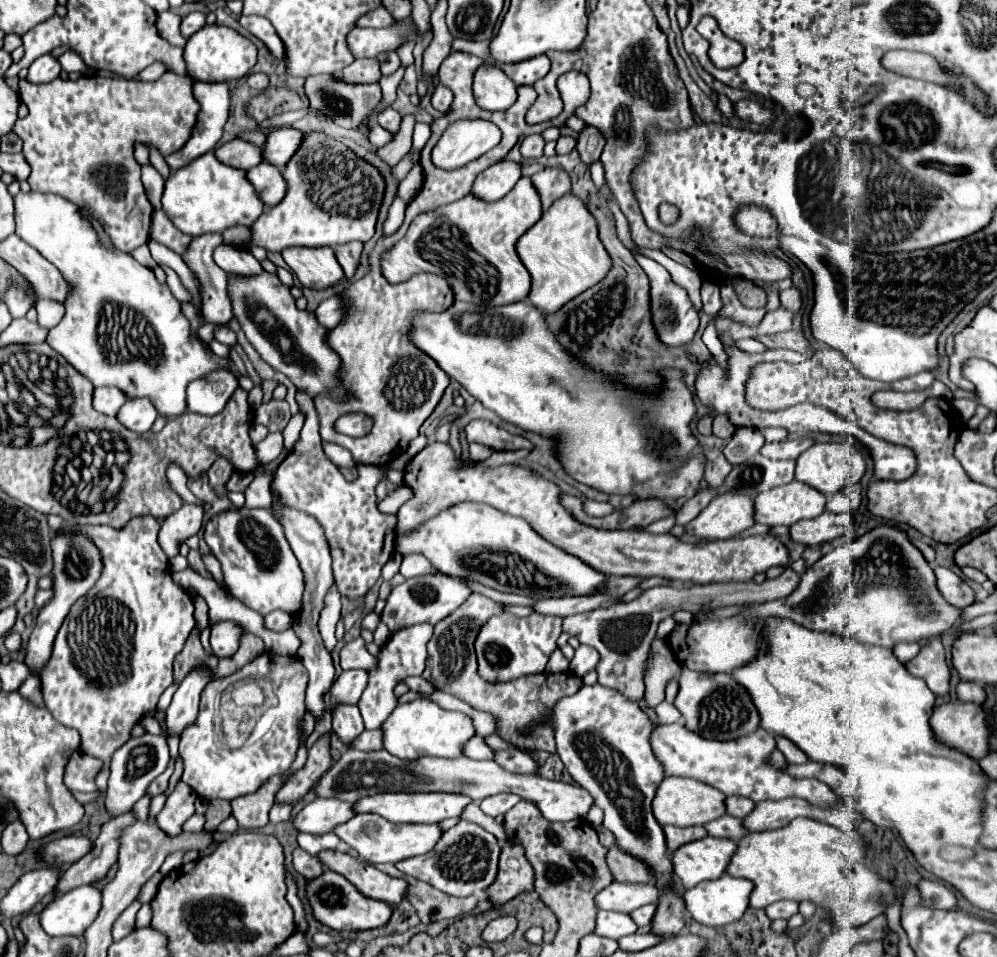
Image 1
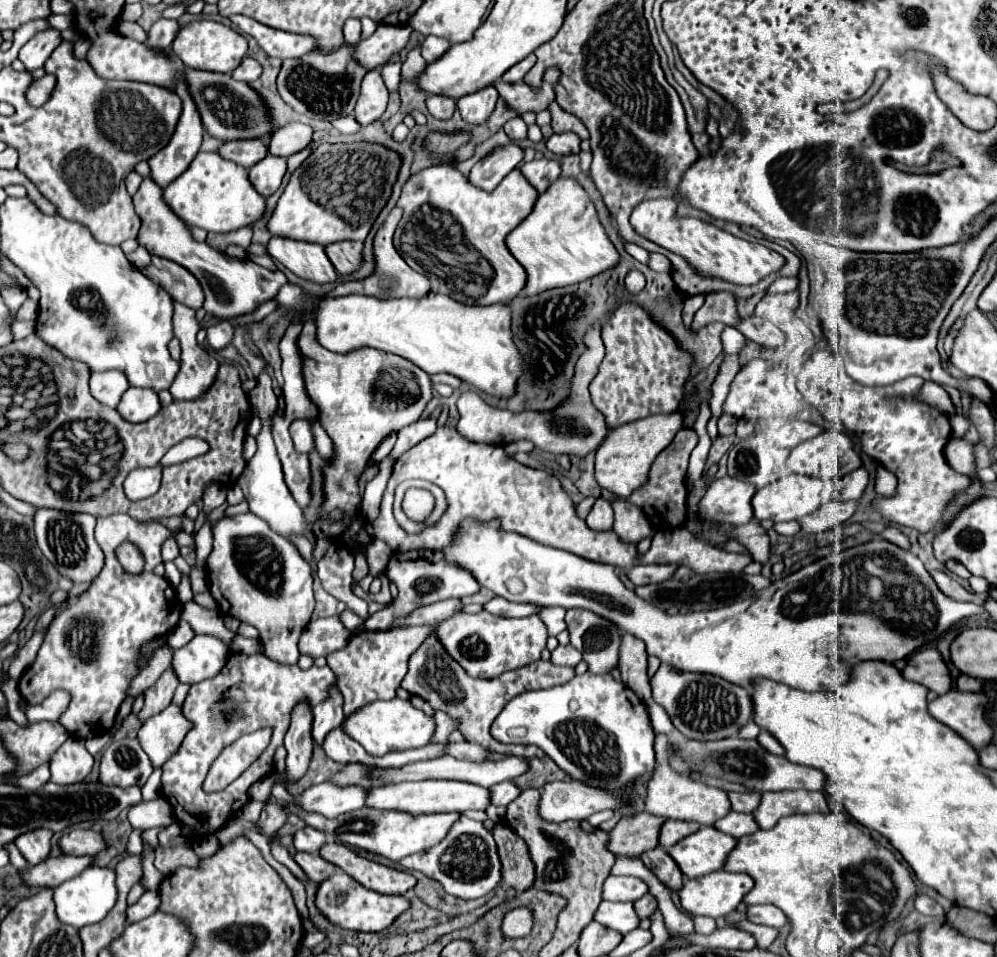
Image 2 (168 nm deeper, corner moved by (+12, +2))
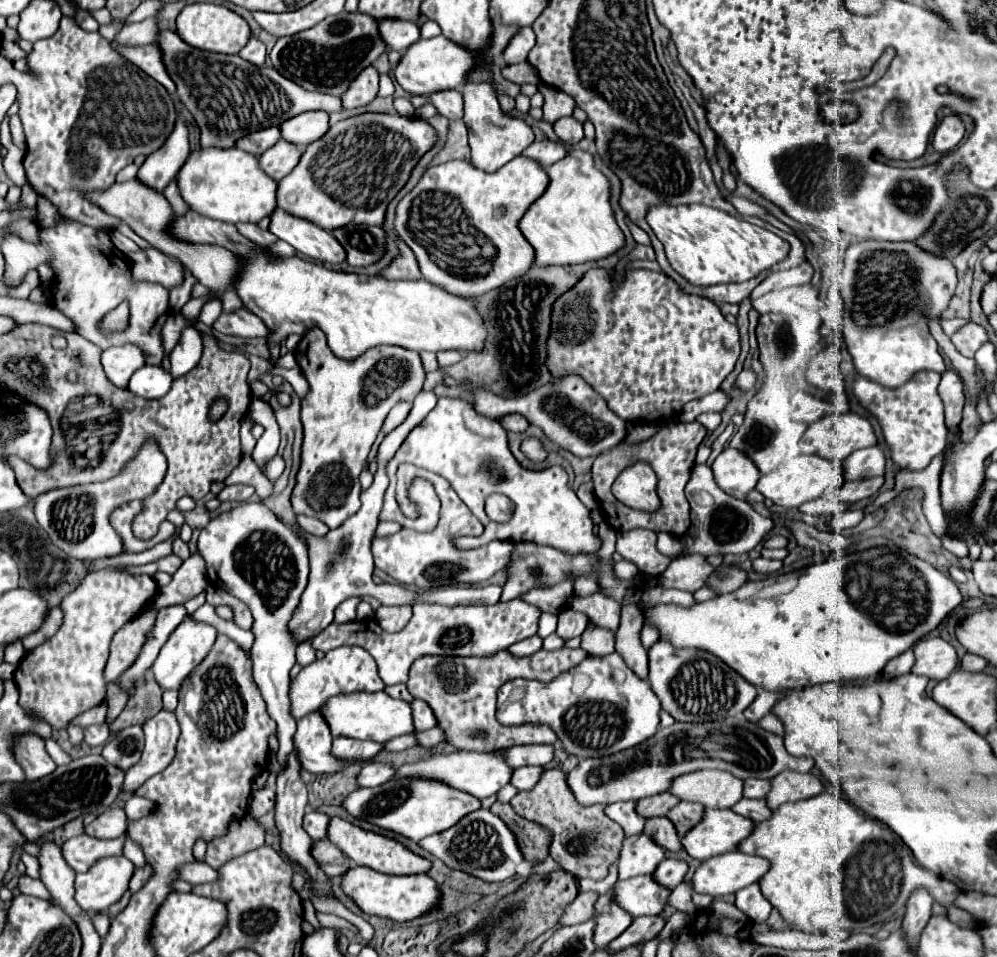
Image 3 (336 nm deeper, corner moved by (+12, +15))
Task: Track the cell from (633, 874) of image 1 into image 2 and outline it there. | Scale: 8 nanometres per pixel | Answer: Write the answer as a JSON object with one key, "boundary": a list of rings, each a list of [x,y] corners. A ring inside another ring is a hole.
{"boundary":[[[636,813],[630,819],[620,819],[618,825],[608,833],[608,851],[616,857],[640,857],[648,849],[658,845],[658,833],[664,817],[654,817],[650,813]]]}

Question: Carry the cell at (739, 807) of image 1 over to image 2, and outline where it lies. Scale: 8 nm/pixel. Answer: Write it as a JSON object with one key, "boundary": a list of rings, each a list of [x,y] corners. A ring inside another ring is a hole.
{"boundary":[[[728,793],[728,799],[732,803],[732,811],[752,813],[760,803],[760,793]]]}

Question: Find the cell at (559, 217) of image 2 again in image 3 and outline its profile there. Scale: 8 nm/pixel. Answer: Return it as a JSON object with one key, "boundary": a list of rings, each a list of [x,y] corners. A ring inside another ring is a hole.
{"boundary":[[[570,150],[562,160],[558,160],[548,168],[548,176],[550,176],[550,184],[546,192],[528,208],[528,212],[520,220],[522,234],[536,250],[538,266],[568,266],[568,264],[600,260],[624,246],[624,234],[616,224],[614,210],[610,206],[610,180],[596,168],[590,152]]]}

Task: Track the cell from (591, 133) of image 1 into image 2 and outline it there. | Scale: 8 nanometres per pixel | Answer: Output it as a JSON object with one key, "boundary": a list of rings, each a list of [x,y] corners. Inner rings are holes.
{"boundary":[[[556,103],[550,105],[550,113],[552,113],[552,129],[554,129],[554,133],[572,131],[572,133],[576,133],[582,141],[588,139],[588,129],[584,127],[584,123],[582,123],[578,117],[574,117],[574,115],[570,115],[570,113],[566,113],[566,111],[562,111]]]}

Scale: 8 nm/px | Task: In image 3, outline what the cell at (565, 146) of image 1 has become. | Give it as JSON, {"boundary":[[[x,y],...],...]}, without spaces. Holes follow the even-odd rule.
{"boundary":[[[572,116],[568,118],[560,118],[554,122],[554,130],[558,134],[558,138],[566,144],[578,144],[582,138],[584,138],[584,132],[582,132],[582,124],[578,120],[574,120]]]}

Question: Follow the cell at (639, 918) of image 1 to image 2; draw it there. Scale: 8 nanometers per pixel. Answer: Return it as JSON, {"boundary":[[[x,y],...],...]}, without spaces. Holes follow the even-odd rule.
{"boundary":[[[648,893],[648,895],[644,895],[642,899],[638,899],[636,903],[634,903],[634,909],[636,909],[636,915],[640,917],[640,919],[646,919],[646,917],[650,917],[652,915],[652,911],[656,909],[656,899]]]}

